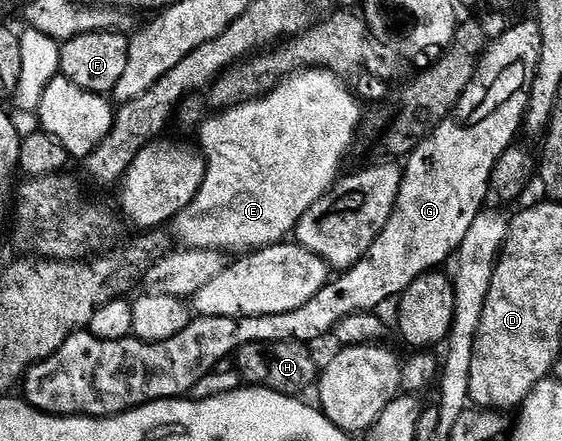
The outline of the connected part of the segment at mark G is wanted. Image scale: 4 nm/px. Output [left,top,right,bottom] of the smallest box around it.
[22,20,542,418]

